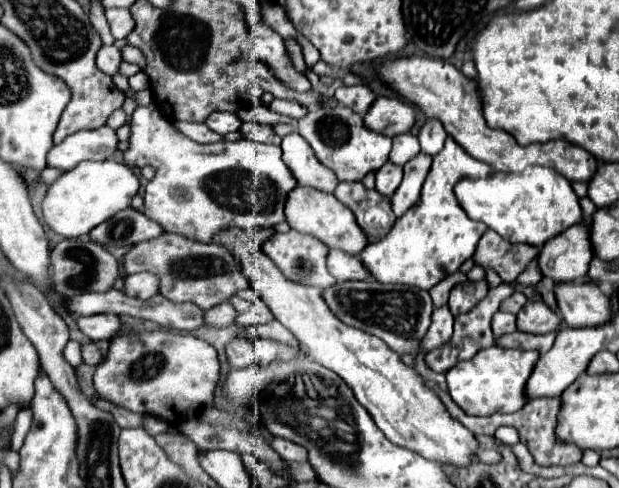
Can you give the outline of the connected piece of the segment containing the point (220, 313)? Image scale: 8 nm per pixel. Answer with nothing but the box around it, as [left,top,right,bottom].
[205,302,237,328]

